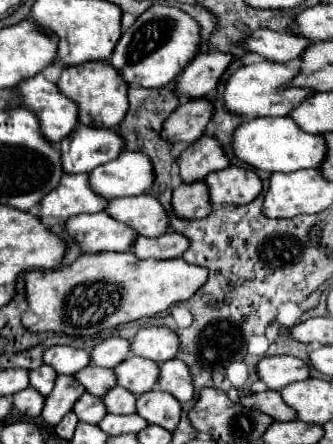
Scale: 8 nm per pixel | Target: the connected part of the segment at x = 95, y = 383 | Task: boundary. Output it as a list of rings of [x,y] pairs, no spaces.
[[[89,365],[81,371],[77,371],[73,375],[87,393],[95,395],[95,397],[103,397],[111,387],[115,387],[115,377],[111,375],[111,369],[103,369],[103,367],[95,367],[95,365]]]

